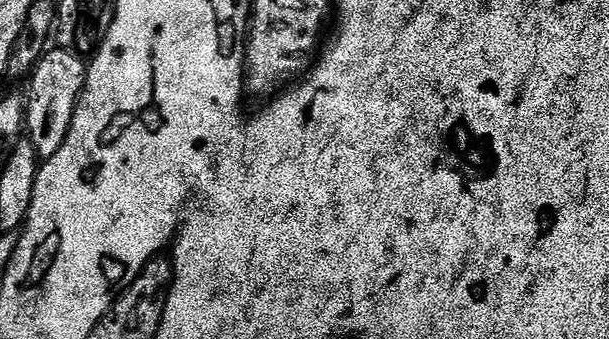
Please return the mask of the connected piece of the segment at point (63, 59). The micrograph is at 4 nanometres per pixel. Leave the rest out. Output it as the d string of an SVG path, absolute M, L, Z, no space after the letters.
M50 48L29 75L30 98L28 94L24 102L24 130L39 159L45 160L60 152L60 144L64 144L68 136L78 97L86 83L86 67L87 63L79 55Z

